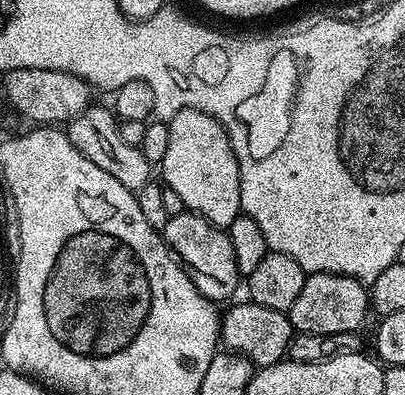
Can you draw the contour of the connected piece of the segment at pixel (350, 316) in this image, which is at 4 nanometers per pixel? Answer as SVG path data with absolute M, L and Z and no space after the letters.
M310 274L306 277L303 288L295 299L295 304L291 304L291 308L287 313L294 331L299 334L322 334L323 336L351 334L360 331L362 329L360 326L364 324L365 317L370 317L369 291L366 283L360 282L357 278L352 278L351 276L343 276L342 274Z

